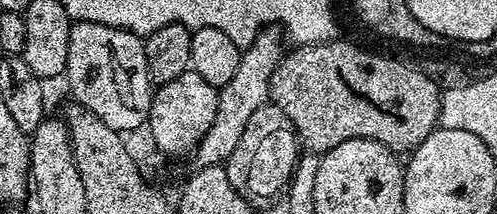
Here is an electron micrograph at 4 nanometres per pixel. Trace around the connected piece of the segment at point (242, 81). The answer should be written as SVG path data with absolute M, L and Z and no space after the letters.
M267 27L258 33L249 48L242 52L239 67L236 68L231 83L223 86L217 94L219 107L215 111L215 123L211 123L207 135L203 135L195 150L198 166L224 165L229 160L231 151L235 151L235 146L243 135L243 127L247 127L247 119L251 119L251 115L255 115L259 107L270 104L268 84L271 83L271 75L283 56L280 36L282 37L282 34L276 28Z

